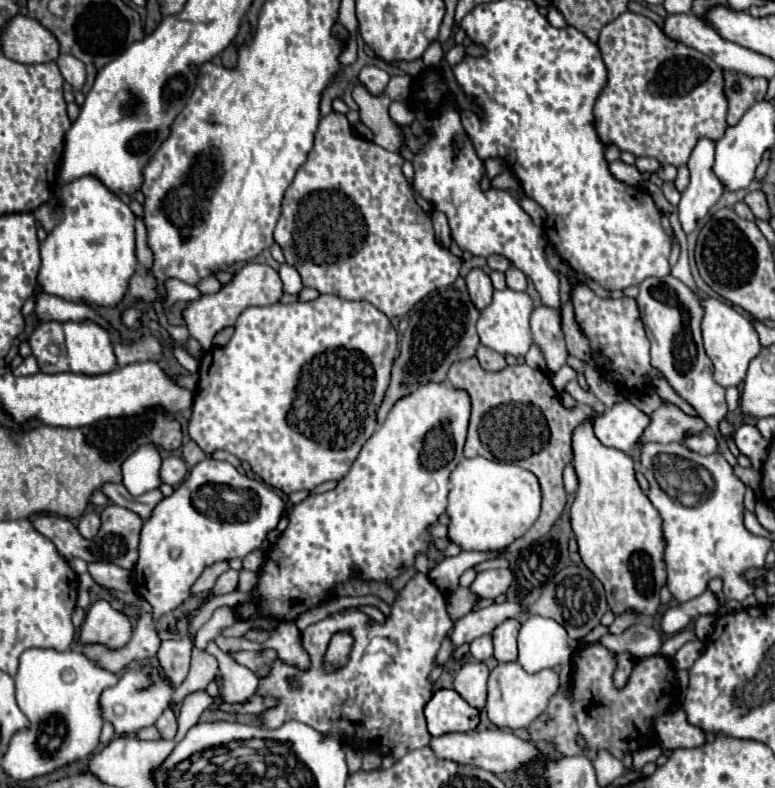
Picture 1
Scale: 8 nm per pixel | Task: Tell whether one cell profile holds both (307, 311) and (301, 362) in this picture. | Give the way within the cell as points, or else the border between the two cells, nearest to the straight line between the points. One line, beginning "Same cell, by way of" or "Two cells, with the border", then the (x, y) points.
Same cell, by way of (291, 326), (288, 346)

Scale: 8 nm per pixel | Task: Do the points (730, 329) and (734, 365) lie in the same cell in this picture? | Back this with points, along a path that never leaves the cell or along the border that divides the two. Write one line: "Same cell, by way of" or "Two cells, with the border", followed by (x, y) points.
Same cell, by way of (731, 342), (733, 360)

